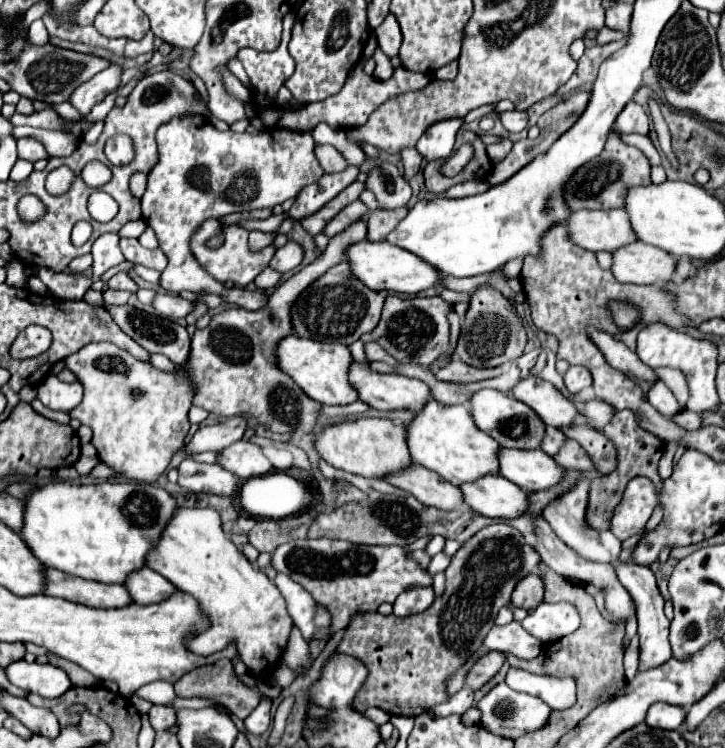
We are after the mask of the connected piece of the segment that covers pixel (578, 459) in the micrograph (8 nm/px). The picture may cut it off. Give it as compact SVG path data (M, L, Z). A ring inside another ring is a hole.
M571 439L565 443L565 447L561 447L561 451L555 455L555 459L561 465L569 467L569 469L577 469L577 471L591 471L591 469L595 469L593 461L583 451L583 447L577 441L571 441Z

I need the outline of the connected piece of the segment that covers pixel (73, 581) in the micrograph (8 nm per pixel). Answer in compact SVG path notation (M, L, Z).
M47 571L45 595L61 597L73 603L99 607L99 609L119 609L133 603L129 591L123 585L93 583L87 579L77 579L75 575L65 575L63 571Z

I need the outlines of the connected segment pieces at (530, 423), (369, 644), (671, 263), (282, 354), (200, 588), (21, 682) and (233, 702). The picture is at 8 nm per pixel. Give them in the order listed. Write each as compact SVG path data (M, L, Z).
M495 389L477 391L471 397L471 405L473 405L475 425L487 435L491 435L501 447L509 447L509 449L539 449L541 447L545 437L545 423L541 423L541 419L533 413L529 405L521 403L519 399L513 399L509 393L495 391Z
M507 523L489 525L477 531L477 535L473 535L471 539L467 539L465 545L461 545L461 549L451 557L451 563L445 569L445 591L443 595L435 597L429 609L409 617L397 617L397 615L385 617L381 613L355 615L337 651L355 655L363 663L367 663L369 677L355 699L357 711L379 707L389 715L417 717L433 709L435 705L445 703L449 699L447 681L453 675L453 671L463 667L475 655L475 651L483 647L483 639L493 627L499 609L511 601L511 593L523 577L527 577L529 573L537 573L539 563L541 559L537 551L525 541L525 537L515 527Z
M635 241L613 253L613 275L621 283L637 285L665 285L677 269L677 257Z
M287 337L277 345L279 367L295 379L295 383L321 405L349 405L357 401L355 387L349 383L349 367L353 365L353 355L347 345L339 343L319 343L301 337Z
M179 507L161 541L149 553L147 563L179 591L193 595L209 615L209 631L203 631L189 641L193 653L211 655L229 643L235 643L239 659L253 677L269 679L275 673L285 645L289 643L293 621L275 583L225 537L221 517L215 509Z
M15 661L5 669L9 681L29 693L37 693L45 699L57 699L67 689L71 689L69 675L51 663L27 663L27 661Z
M221 659L213 665L203 665L195 671L191 671L189 675L183 675L177 683L175 683L175 693L179 697L201 697L201 699L211 699L211 701L217 701L225 707L231 709L233 715L237 715L239 719L245 719L259 703L259 697L261 693L259 691L253 691L249 689L247 685L243 685L237 675L235 675L232 661L229 659Z

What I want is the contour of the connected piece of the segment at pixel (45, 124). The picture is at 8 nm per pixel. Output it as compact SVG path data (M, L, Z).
M45 109L39 113L31 113L31 115L13 115L11 117L13 125L29 125L29 127L41 127L41 129L61 129L61 119L53 109Z

